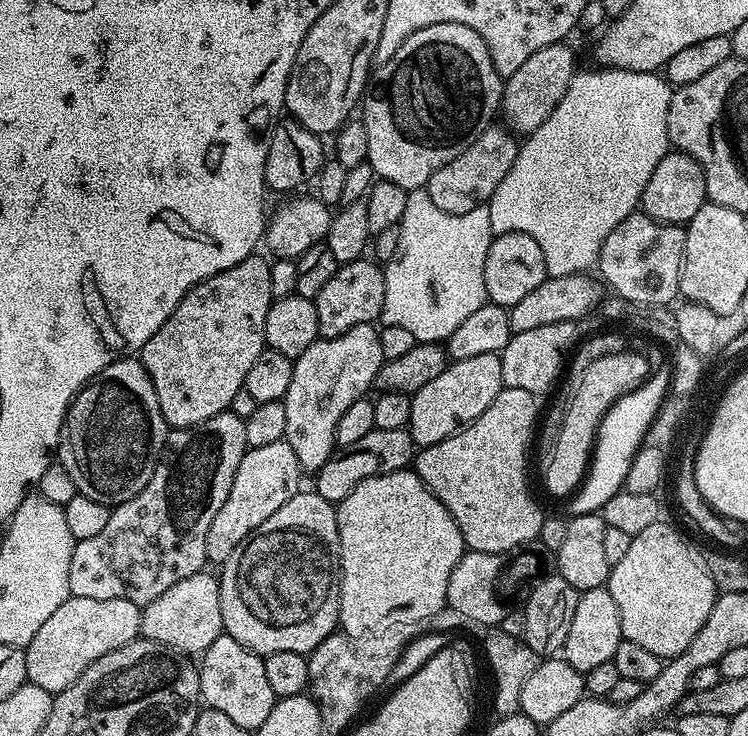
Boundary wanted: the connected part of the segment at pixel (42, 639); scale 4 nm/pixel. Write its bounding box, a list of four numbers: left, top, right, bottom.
[24,595,141,694]

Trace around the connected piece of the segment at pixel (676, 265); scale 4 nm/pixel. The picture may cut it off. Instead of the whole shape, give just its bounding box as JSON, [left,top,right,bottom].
[598,210,686,306]

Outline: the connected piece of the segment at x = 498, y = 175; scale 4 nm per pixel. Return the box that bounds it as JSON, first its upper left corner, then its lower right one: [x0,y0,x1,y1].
[426,122,520,214]

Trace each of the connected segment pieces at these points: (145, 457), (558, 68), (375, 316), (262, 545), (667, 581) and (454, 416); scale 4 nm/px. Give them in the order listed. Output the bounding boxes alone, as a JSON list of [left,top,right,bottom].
[[58,358,170,506],[500,42,578,134],[314,258,386,340],[219,490,340,657],[606,523,718,662],[408,354,504,449]]

